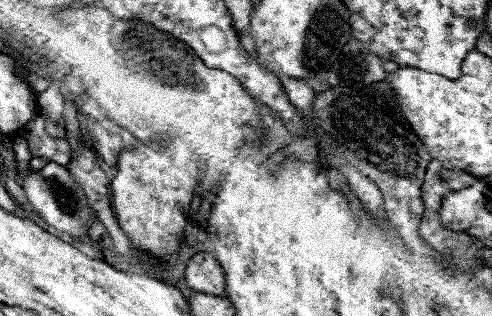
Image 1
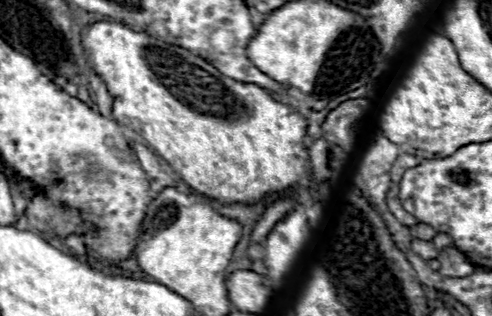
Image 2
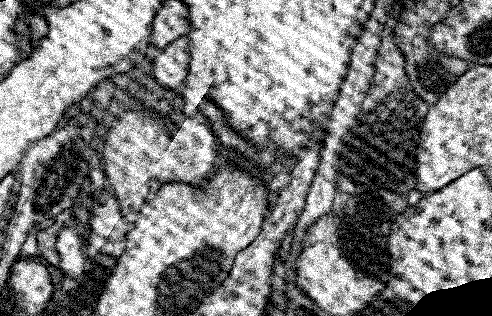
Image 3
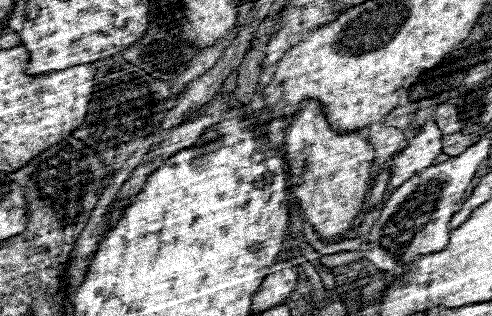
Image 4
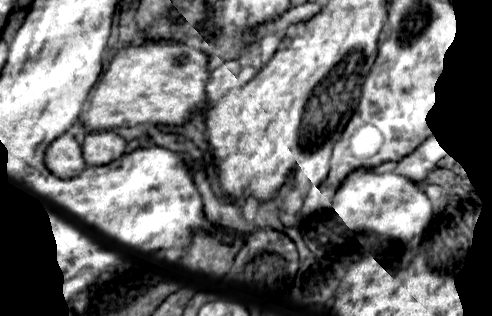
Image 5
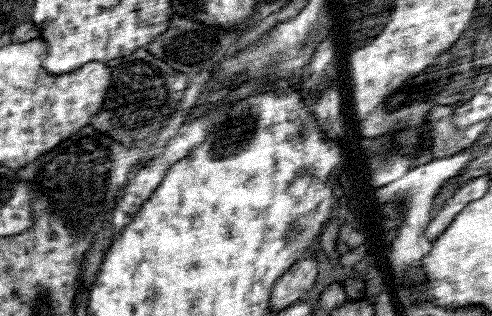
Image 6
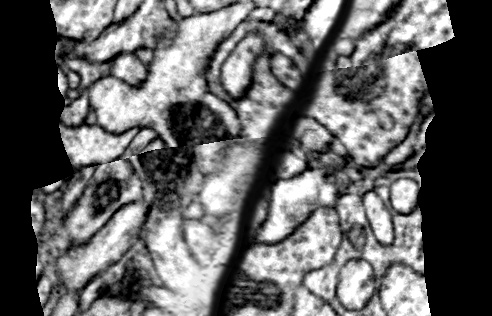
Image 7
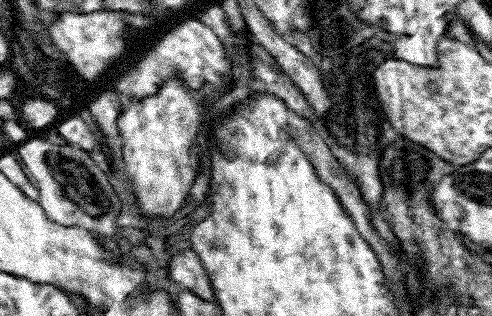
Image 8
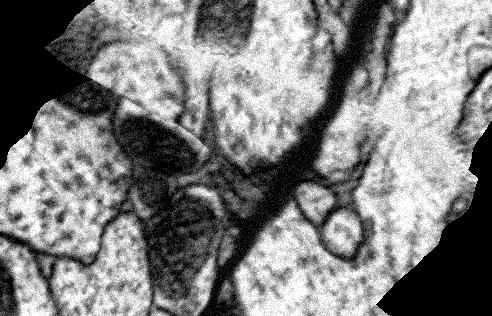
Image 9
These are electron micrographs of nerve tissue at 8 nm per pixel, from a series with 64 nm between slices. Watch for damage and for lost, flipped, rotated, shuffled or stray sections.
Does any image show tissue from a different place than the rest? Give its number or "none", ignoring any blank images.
7

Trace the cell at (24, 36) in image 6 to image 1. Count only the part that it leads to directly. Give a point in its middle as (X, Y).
(484, 46)

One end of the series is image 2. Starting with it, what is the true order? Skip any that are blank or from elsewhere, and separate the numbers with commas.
2, 5, 9, 1, 3, 8, 4, 6

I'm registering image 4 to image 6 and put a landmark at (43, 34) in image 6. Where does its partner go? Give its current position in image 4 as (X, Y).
(23, 40)

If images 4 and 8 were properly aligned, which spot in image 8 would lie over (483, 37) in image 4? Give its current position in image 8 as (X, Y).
(36, 53)

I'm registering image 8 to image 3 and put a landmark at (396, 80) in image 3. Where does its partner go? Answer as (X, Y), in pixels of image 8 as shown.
(374, 171)

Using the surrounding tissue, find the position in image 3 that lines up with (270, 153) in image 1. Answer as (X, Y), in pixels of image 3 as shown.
(276, 148)

